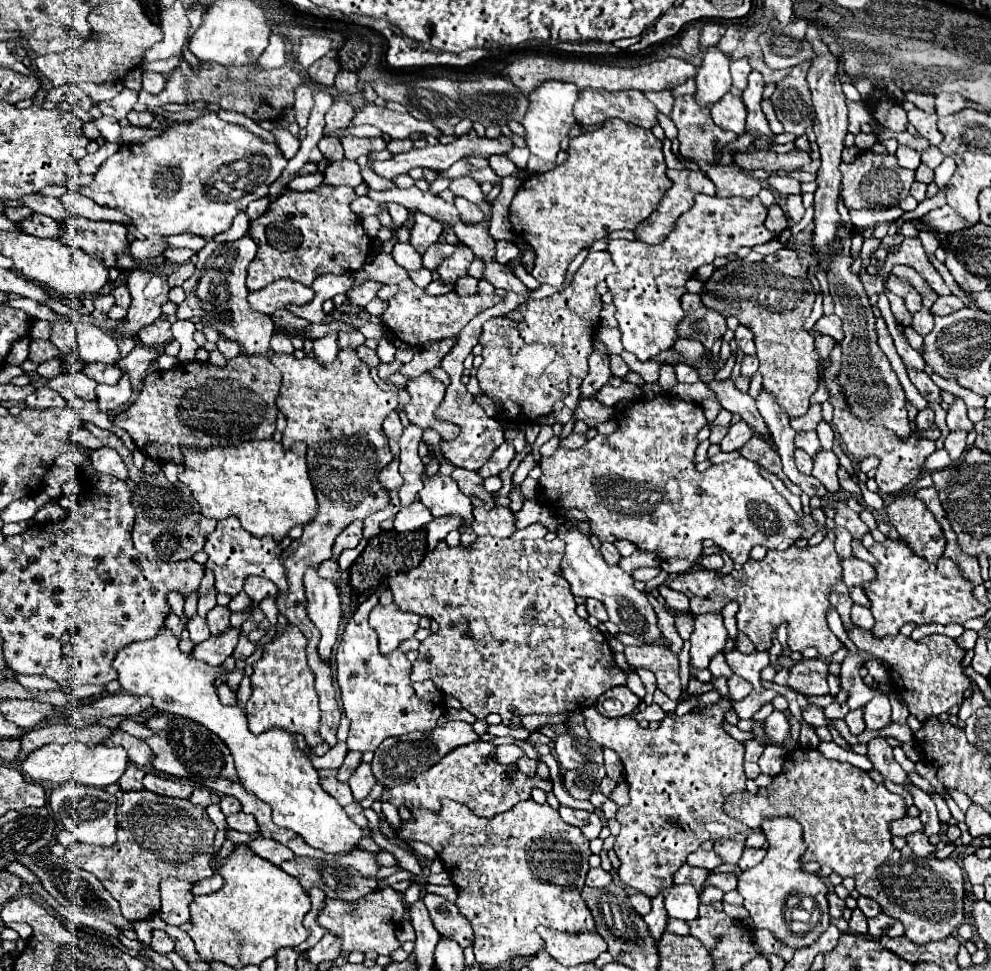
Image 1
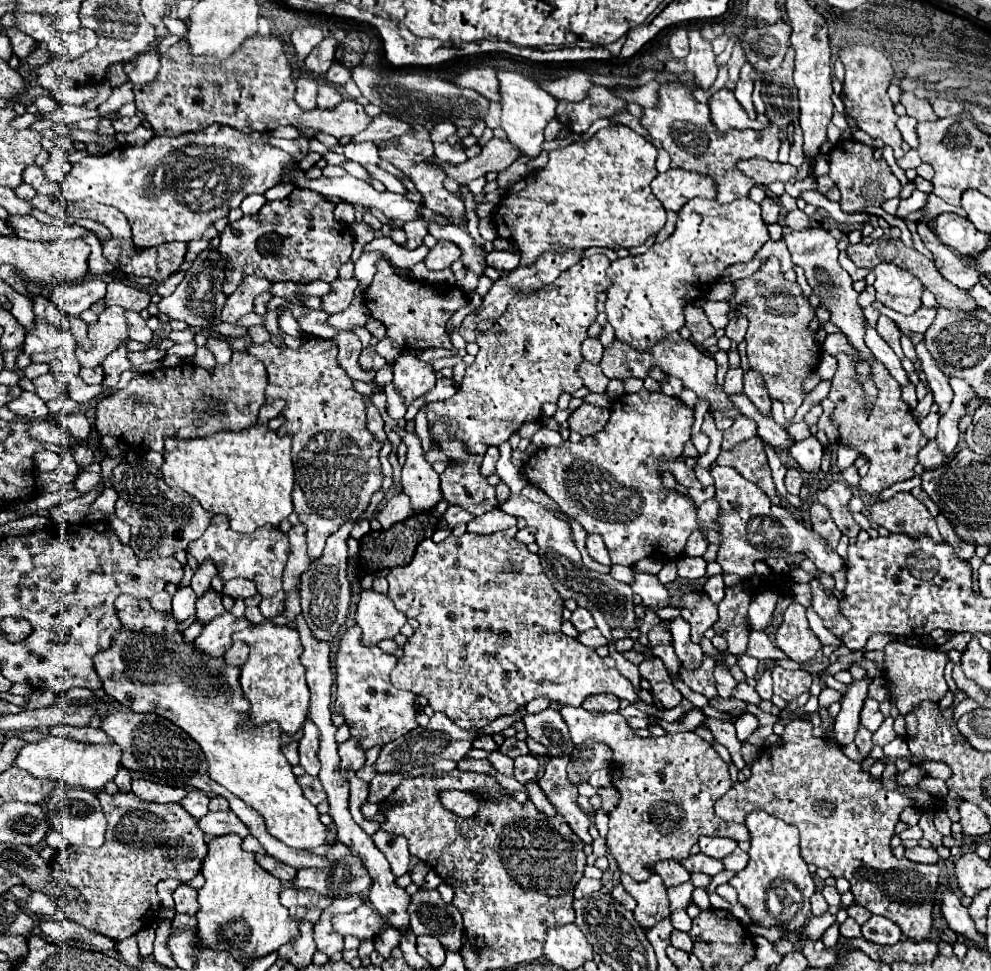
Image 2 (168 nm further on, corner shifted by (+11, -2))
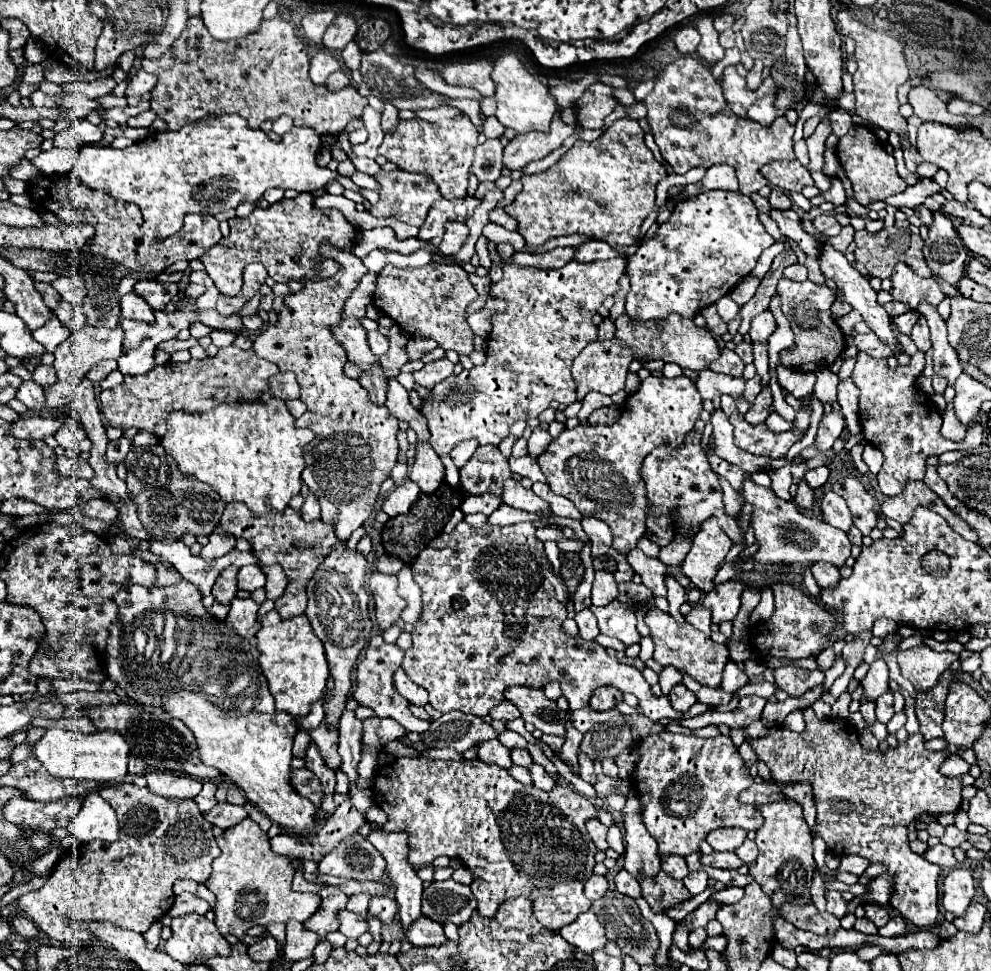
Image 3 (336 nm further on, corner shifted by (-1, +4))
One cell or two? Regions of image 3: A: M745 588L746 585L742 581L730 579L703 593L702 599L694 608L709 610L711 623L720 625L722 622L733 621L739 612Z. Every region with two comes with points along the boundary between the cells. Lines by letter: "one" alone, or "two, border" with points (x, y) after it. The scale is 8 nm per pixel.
A: one

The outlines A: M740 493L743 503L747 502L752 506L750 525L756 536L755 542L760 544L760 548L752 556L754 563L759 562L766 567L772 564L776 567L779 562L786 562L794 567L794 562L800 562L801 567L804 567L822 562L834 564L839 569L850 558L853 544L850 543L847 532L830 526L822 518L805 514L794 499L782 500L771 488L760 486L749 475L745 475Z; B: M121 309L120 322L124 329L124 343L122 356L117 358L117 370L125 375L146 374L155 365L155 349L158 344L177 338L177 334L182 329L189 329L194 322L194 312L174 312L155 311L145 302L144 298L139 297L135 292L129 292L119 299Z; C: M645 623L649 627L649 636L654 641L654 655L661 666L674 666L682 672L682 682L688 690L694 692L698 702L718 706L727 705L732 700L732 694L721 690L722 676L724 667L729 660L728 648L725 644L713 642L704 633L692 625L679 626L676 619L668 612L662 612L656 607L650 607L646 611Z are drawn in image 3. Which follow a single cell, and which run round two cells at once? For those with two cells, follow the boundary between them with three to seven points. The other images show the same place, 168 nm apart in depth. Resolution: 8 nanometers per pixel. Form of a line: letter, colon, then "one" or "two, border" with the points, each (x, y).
A: one
B: two, border (155, 311), (152, 324), (129, 318), (121, 318)
C: two, border (682, 672), (687, 672), (706, 686), (718, 687)

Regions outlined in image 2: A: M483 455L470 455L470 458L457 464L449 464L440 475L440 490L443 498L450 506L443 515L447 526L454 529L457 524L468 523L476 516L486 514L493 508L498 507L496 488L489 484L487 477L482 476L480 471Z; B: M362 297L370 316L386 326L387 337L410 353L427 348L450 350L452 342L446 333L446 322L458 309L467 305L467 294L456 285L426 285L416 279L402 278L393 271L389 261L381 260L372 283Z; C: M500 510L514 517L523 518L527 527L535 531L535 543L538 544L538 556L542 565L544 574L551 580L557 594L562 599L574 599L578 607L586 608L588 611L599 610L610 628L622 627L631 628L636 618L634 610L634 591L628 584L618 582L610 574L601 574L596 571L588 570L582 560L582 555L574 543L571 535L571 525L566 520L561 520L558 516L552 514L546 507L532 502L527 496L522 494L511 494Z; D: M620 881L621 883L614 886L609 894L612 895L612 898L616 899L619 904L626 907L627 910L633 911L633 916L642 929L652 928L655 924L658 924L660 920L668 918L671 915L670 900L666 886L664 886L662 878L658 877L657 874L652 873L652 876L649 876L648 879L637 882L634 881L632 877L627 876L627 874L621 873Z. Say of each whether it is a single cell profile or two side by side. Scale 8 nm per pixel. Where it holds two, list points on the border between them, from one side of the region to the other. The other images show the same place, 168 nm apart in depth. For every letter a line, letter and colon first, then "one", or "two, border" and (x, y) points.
A: two, border (450, 505), (456, 504), (461, 506), (475, 516)
B: one
C: one
D: two, border (621, 882), (621, 886), (636, 902), (633, 911)

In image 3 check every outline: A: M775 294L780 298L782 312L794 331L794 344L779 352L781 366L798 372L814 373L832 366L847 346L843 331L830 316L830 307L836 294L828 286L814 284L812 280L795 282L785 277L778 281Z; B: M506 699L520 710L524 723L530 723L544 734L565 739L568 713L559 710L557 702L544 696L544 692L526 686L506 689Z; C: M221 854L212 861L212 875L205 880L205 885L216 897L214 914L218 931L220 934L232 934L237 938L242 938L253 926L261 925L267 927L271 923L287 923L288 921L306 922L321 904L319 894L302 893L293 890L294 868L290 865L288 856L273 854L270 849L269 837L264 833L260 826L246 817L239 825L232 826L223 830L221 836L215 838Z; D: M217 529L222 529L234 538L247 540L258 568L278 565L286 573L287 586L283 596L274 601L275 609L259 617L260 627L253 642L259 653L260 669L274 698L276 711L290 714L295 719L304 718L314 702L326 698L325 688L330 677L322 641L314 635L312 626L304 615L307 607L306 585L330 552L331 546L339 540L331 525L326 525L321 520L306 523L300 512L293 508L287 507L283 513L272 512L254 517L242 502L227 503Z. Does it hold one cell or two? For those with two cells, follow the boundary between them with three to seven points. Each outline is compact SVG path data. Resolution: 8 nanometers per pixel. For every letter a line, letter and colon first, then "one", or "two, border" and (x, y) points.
A: one
B: one
C: one
D: two, border (275, 608), (284, 618), (298, 614), (303, 615)

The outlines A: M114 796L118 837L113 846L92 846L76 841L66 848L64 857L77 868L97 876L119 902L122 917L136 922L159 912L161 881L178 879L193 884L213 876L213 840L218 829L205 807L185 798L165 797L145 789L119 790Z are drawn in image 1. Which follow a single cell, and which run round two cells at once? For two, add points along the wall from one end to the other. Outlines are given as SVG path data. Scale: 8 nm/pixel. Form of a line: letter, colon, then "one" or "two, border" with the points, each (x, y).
A: one

